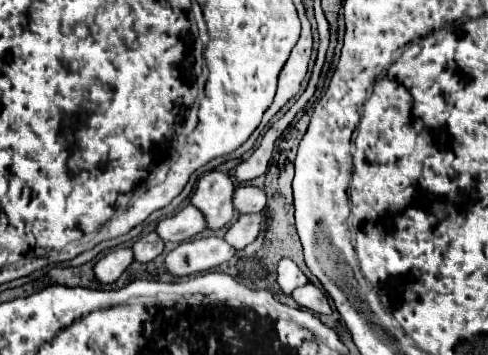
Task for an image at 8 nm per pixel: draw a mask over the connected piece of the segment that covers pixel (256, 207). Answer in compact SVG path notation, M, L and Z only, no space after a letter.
M241 185L235 191L235 211L237 213L261 213L265 209L265 191L255 185Z

